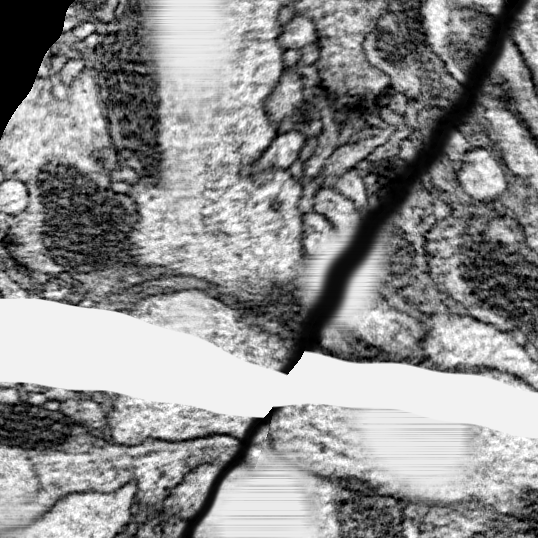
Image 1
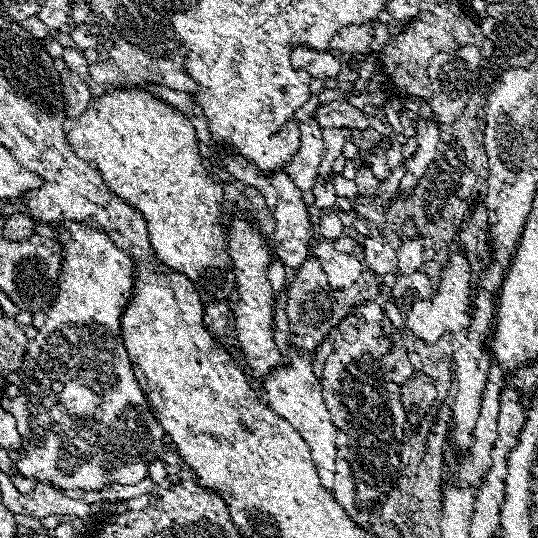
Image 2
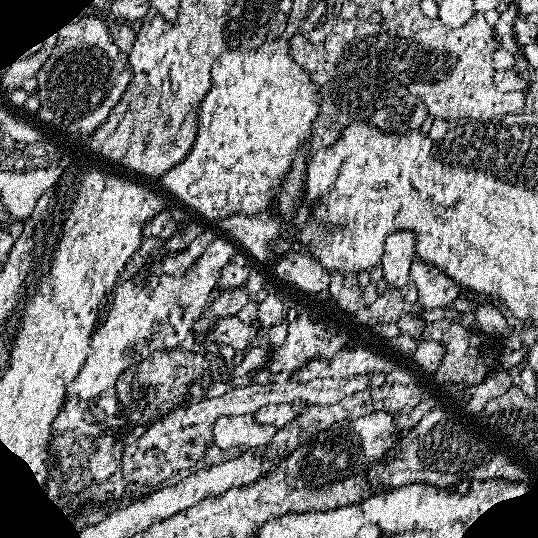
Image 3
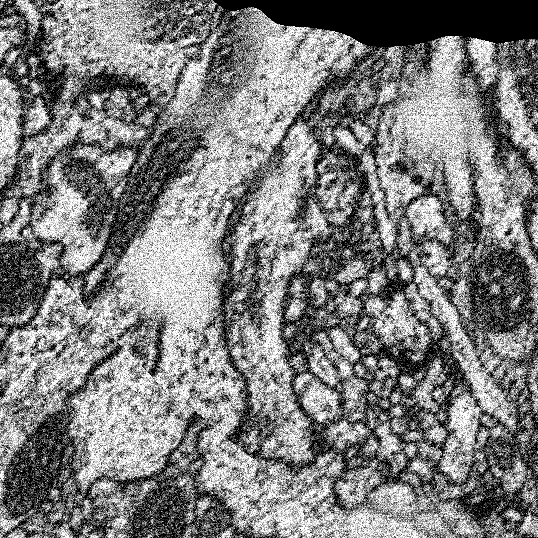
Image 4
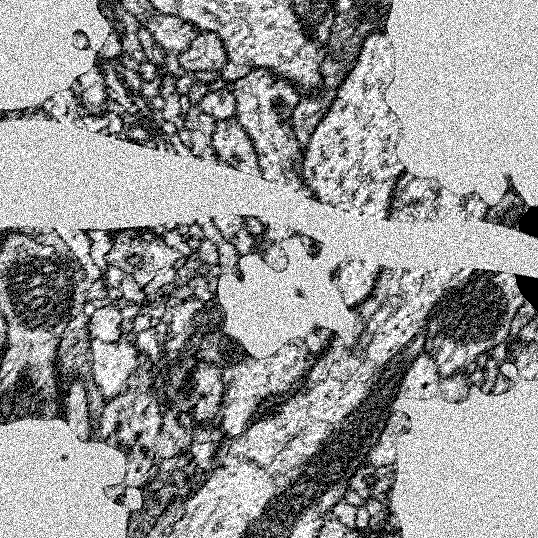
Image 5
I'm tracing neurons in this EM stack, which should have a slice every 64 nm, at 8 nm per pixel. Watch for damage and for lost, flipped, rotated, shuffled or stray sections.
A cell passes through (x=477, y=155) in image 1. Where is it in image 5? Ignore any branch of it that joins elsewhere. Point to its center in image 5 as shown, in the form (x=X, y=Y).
(x=112, y=363)

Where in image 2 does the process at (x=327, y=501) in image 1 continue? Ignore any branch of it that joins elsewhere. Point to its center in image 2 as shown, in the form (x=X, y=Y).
(x=81, y=415)

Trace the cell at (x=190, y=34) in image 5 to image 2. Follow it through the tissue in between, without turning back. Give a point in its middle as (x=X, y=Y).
(x=356, y=38)

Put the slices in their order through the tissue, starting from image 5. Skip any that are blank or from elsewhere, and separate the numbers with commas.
5, 4, 3, 2, 1

